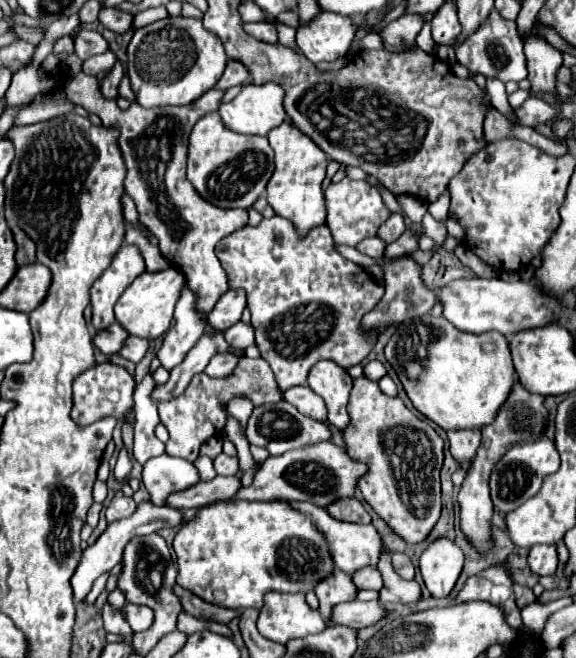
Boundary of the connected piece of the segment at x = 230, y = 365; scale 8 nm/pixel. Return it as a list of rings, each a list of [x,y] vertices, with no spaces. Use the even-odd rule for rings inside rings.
[[[232,352],[230,354],[216,354],[210,360],[206,372],[210,376],[216,376],[216,378],[226,378],[228,374],[232,374],[232,370],[234,370],[234,366],[236,366],[238,360],[240,360],[240,356],[234,356]]]

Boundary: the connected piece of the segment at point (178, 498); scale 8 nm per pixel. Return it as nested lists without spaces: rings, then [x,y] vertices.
[[[216,476],[208,482],[198,482],[196,486],[190,486],[188,490],[180,490],[176,494],[168,496],[166,506],[172,508],[202,508],[206,504],[228,500],[240,490],[240,478],[238,476]]]

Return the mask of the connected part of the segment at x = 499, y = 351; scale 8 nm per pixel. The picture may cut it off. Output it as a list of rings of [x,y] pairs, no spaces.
[[[426,318],[426,322],[428,326],[432,326],[432,330],[436,330],[436,334],[440,334],[440,338],[436,338],[436,342],[430,342],[430,352],[428,358],[424,360],[424,374],[420,374],[416,382],[402,382],[414,408],[444,430],[482,428],[484,424],[490,424],[498,408],[508,398],[512,390],[512,382],[516,382],[516,370],[510,358],[508,340],[504,338],[504,334],[496,334],[496,332],[488,332],[488,334],[460,332],[454,326],[450,326],[444,318]]]

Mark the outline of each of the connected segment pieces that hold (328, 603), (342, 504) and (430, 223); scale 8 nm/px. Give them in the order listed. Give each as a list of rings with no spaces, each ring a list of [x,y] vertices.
[[[336,570],[336,574],[324,578],[324,582],[316,584],[316,596],[320,600],[320,614],[324,618],[326,624],[330,624],[330,614],[332,614],[332,606],[336,606],[338,602],[348,602],[354,600],[356,596],[356,586],[352,584],[352,578],[348,574],[344,574],[342,570]]]
[[[340,498],[340,502],[332,502],[332,506],[326,508],[334,518],[344,522],[358,522],[358,524],[370,524],[370,514],[362,506],[358,498]]]
[[[429,213],[425,214],[422,223],[426,235],[430,236],[439,246],[442,246],[447,235],[445,226],[437,222]]]

